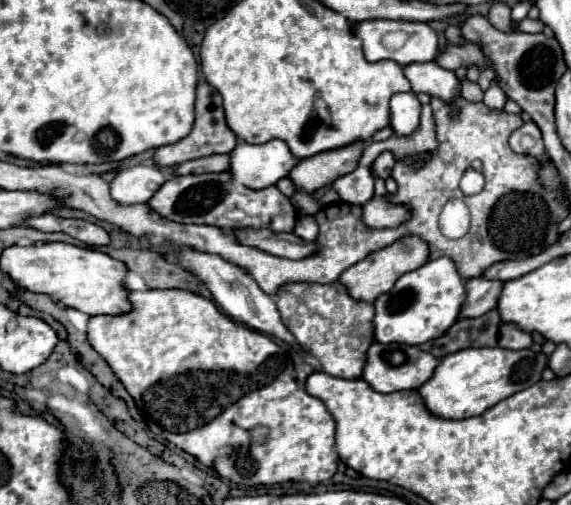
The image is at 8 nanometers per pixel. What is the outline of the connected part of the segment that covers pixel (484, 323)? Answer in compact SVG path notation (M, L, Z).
M491 310L479 318L461 318L455 322L455 326L451 326L451 330L447 330L447 334L431 342L425 342L419 348L441 358L463 348L497 346L499 322L501 318L497 310Z

